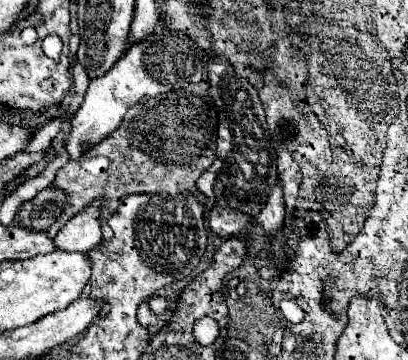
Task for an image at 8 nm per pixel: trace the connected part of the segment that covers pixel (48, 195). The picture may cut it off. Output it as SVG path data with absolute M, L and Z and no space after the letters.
M49 184L33 200L27 200L21 204L21 208L17 212L17 216L19 216L17 224L31 232L45 232L61 216L63 204L65 204L65 192L61 192L61 188L55 188L53 184Z

